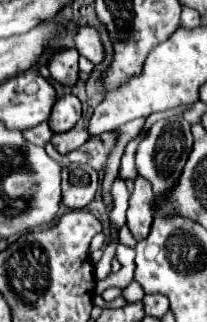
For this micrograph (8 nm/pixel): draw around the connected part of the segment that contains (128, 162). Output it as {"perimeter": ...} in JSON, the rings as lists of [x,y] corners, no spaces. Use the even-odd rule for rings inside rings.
{"perimeter":[[[143,133],[130,141],[125,147],[124,153],[121,157],[120,170],[118,177],[122,180],[132,179],[138,175],[138,170],[135,164],[135,154],[137,151],[138,144],[143,140],[146,133]]]}

